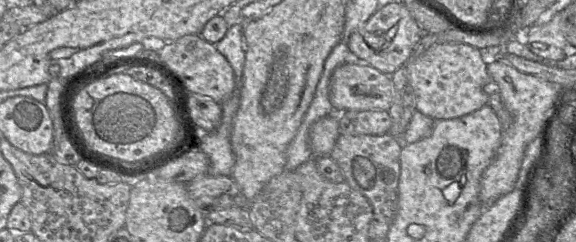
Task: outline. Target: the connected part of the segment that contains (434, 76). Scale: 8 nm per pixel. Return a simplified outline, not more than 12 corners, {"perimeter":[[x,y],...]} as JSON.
{"perimeter":[[436,44],[404,64],[415,108],[453,119],[488,104],[480,50]]}

